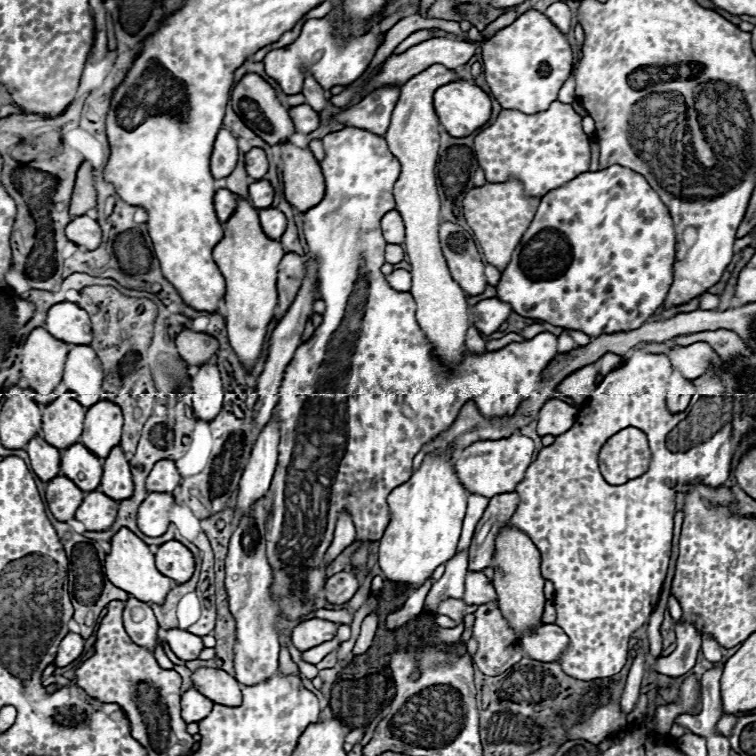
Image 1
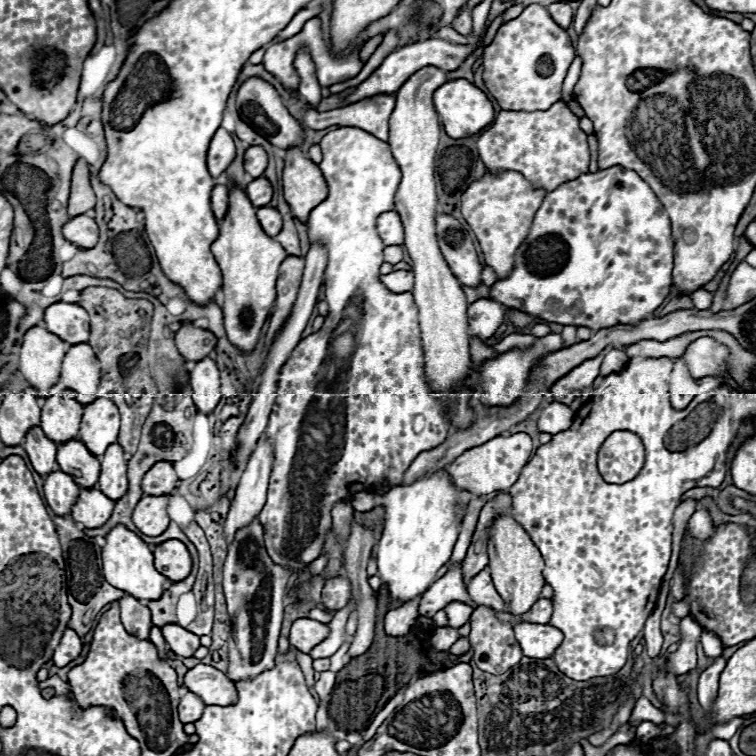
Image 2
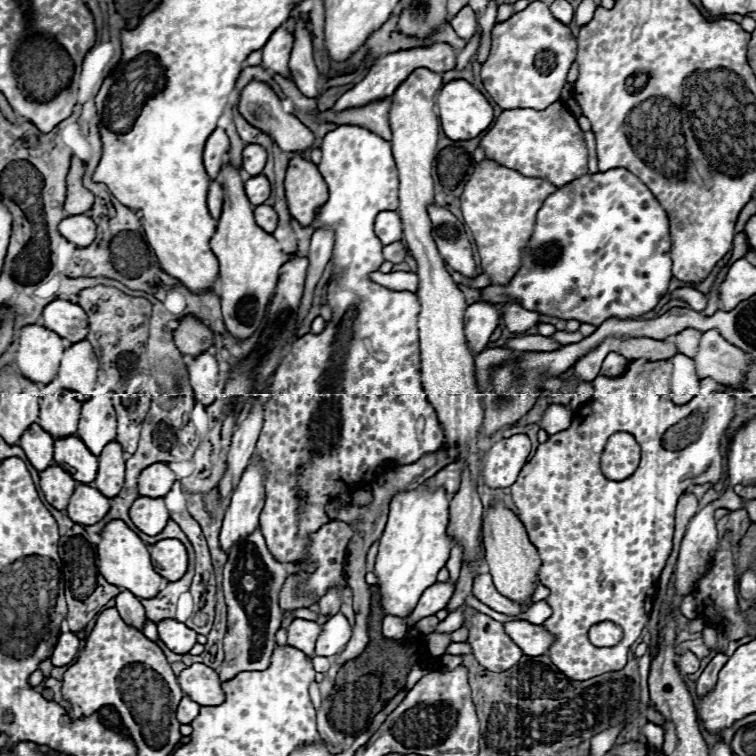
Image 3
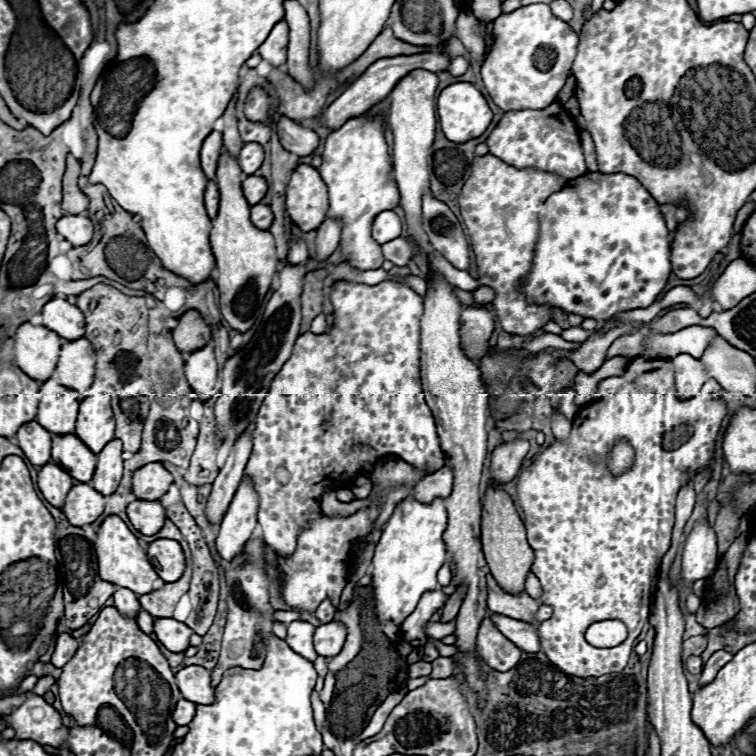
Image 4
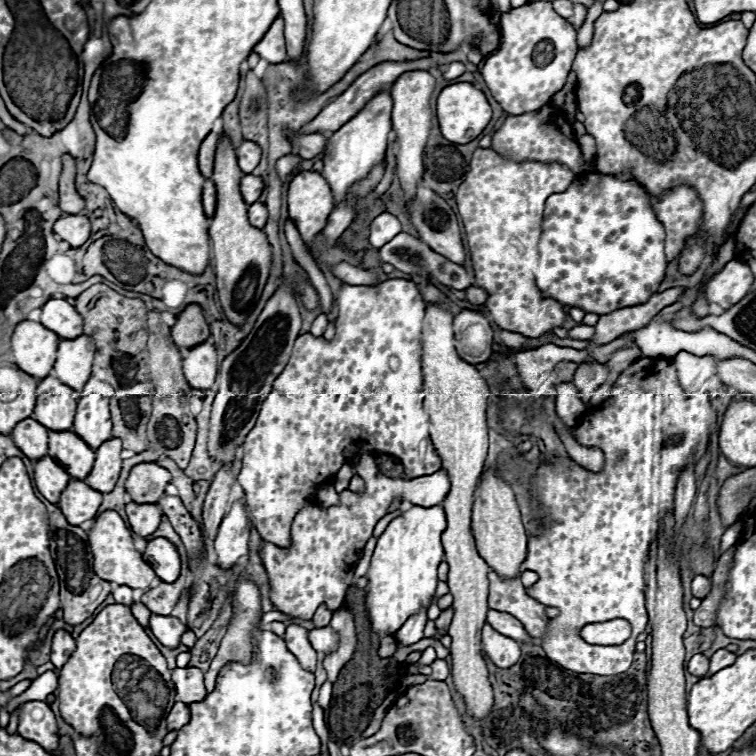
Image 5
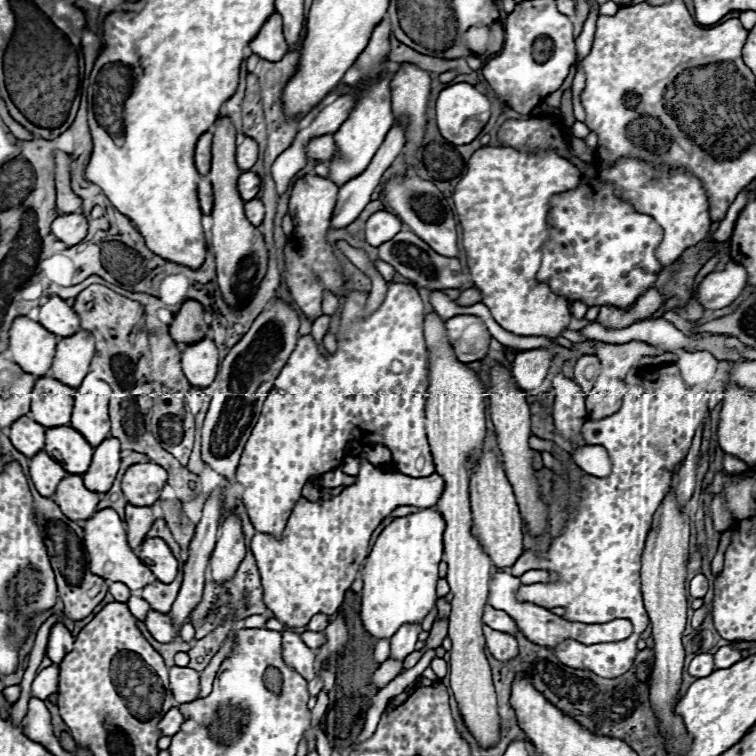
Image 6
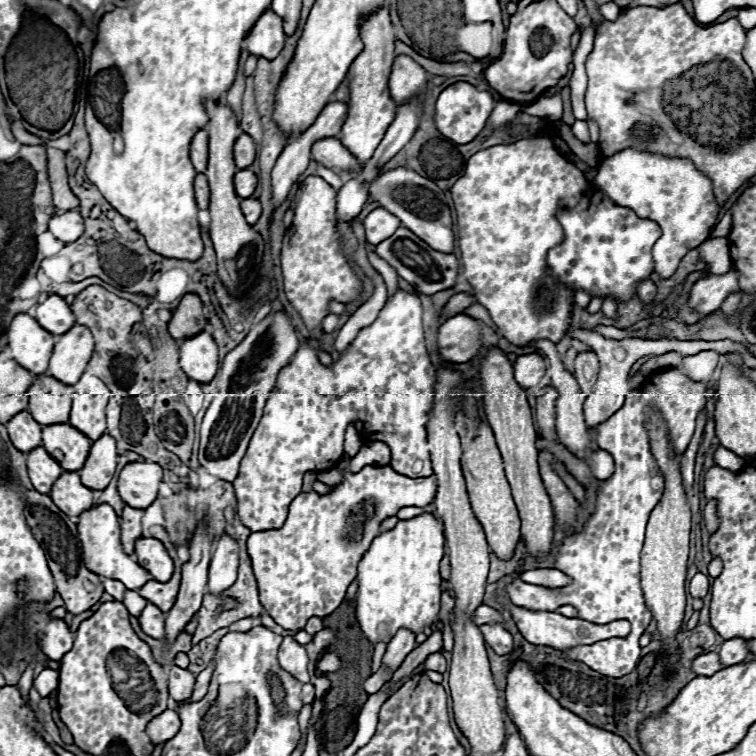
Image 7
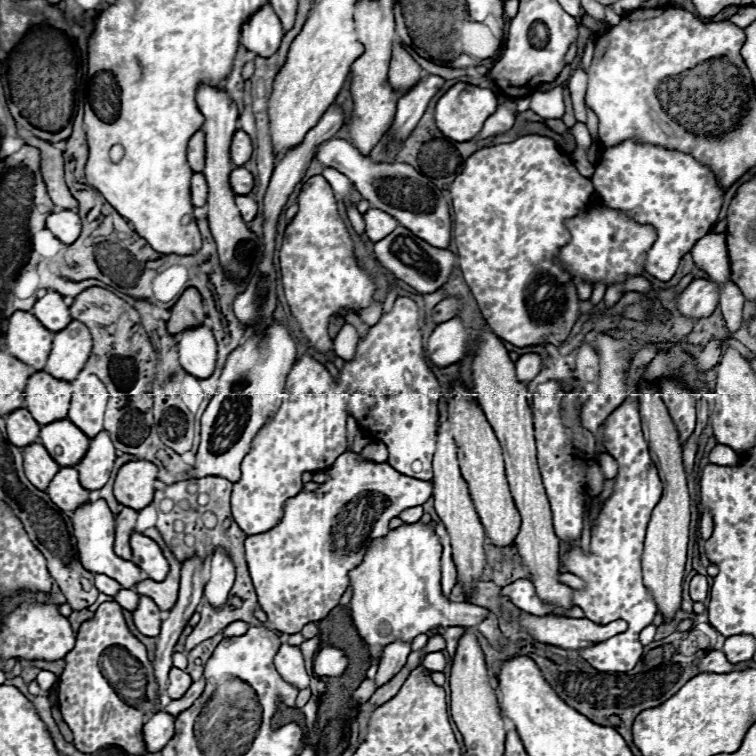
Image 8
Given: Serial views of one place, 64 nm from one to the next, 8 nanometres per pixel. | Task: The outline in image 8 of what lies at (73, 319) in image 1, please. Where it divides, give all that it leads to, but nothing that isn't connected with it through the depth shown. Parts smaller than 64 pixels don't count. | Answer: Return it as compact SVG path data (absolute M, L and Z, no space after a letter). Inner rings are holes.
M48 290L44 298L36 300L32 314L42 322L44 328L52 332L60 332L72 322L72 316L68 312L68 306L64 304L64 298L52 290Z

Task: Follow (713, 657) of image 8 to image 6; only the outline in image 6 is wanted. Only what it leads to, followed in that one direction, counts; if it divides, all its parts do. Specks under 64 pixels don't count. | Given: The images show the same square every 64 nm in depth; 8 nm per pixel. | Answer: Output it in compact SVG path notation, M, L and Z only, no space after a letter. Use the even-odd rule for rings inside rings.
M700 653L689 664L688 673L696 678L700 676L710 676L714 672L714 658L708 653Z

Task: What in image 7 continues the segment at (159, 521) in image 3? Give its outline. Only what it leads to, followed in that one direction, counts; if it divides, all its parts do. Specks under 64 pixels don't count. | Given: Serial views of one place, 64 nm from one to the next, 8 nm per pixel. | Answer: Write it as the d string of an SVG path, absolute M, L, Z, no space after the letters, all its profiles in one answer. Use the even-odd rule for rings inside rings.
M124 506L120 524L122 524L122 546L126 554L134 554L134 544L142 536L142 508L130 508Z

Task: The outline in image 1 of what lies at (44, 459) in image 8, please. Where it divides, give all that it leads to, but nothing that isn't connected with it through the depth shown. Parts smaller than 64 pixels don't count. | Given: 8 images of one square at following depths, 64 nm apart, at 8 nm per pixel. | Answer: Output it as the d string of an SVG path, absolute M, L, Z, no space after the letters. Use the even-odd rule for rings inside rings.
M56 476L46 488L48 508L60 522L72 520L82 500L84 492L76 484L72 484L72 480L68 480L66 476Z

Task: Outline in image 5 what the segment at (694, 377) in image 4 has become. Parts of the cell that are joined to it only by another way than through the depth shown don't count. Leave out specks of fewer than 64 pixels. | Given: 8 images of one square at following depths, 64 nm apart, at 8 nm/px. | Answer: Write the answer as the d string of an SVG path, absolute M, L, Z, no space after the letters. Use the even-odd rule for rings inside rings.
M680 352L672 358L678 370L678 384L686 394L700 390L700 386L714 376L714 362L710 356L694 356L688 352Z

